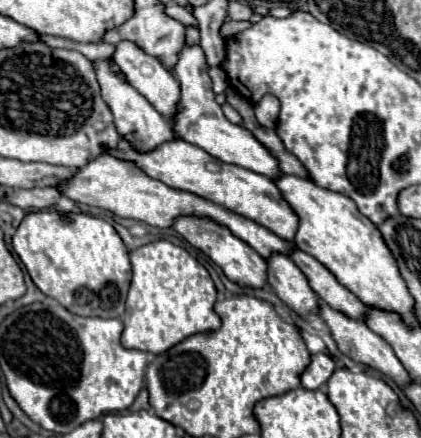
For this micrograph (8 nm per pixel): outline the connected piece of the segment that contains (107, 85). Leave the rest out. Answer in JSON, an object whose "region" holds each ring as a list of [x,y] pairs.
{"region":[[[111,57],[95,59],[93,69],[95,69],[97,81],[101,85],[101,97],[115,117],[115,127],[117,127],[119,135],[123,135],[127,141],[131,141],[141,151],[151,151],[157,145],[173,139],[167,119],[161,117],[161,113],[157,113],[157,109],[153,109],[153,105],[149,105],[149,101],[145,97],[141,97],[141,93],[137,93],[137,89],[133,89],[133,85],[129,85],[129,81],[123,77],[121,69],[117,67],[117,63]]]}

